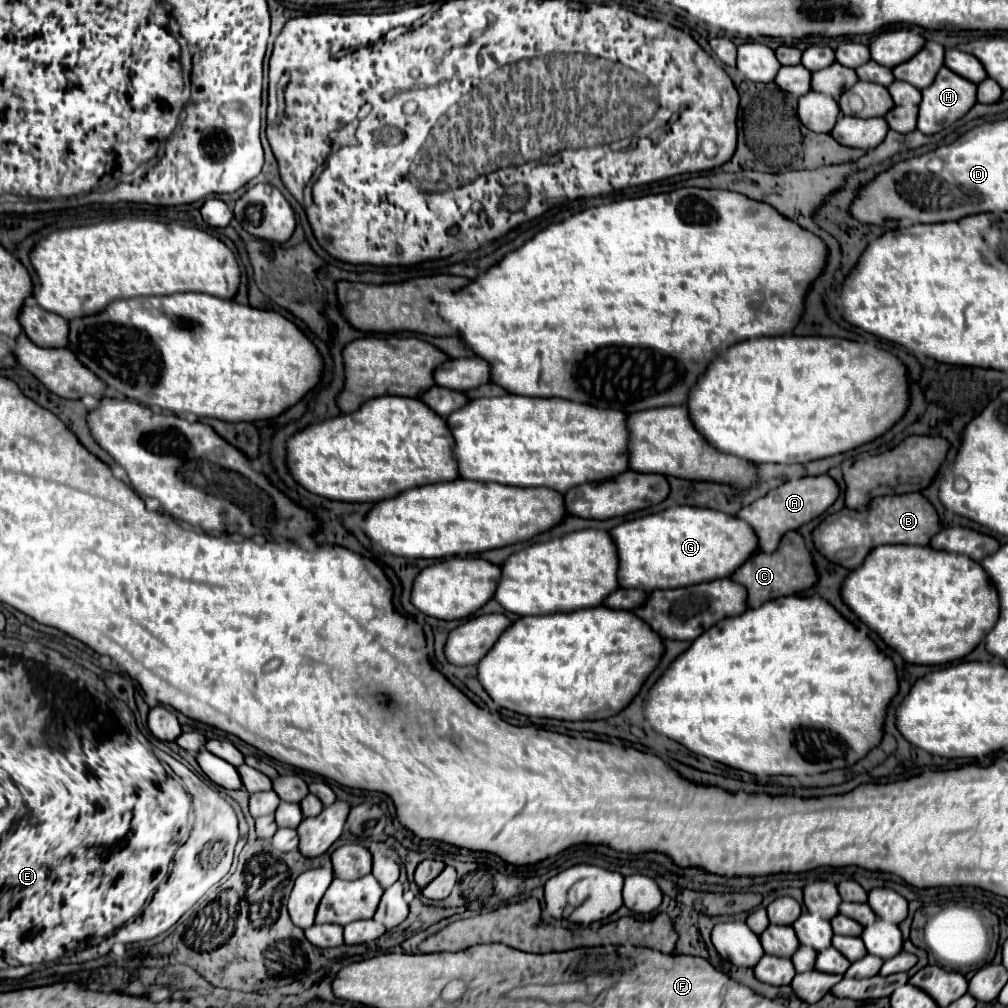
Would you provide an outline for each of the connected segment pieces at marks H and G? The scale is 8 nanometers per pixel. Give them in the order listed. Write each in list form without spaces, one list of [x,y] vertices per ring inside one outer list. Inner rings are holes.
[[[940,68],[934,82],[922,90],[918,130],[924,134],[940,132],[962,118],[976,104],[976,84]]]
[[[674,506],[622,522],[610,530],[610,538],[618,552],[620,588],[638,590],[680,588],[714,578],[726,578],[756,552],[756,536],[744,520],[696,506]]]

